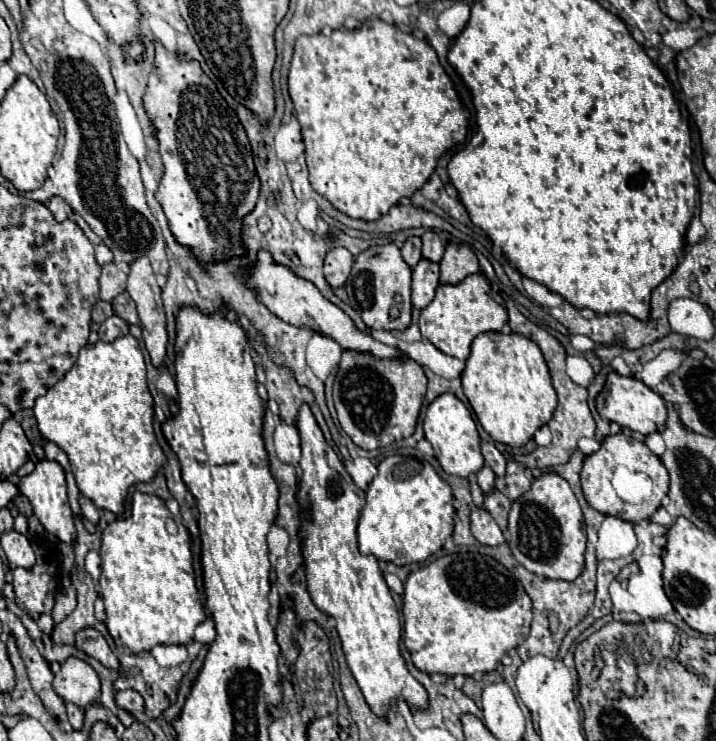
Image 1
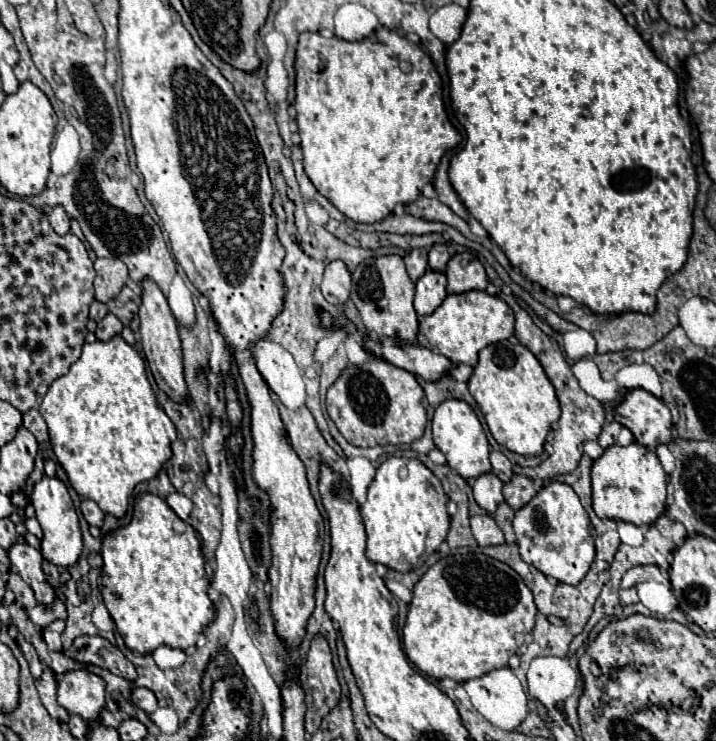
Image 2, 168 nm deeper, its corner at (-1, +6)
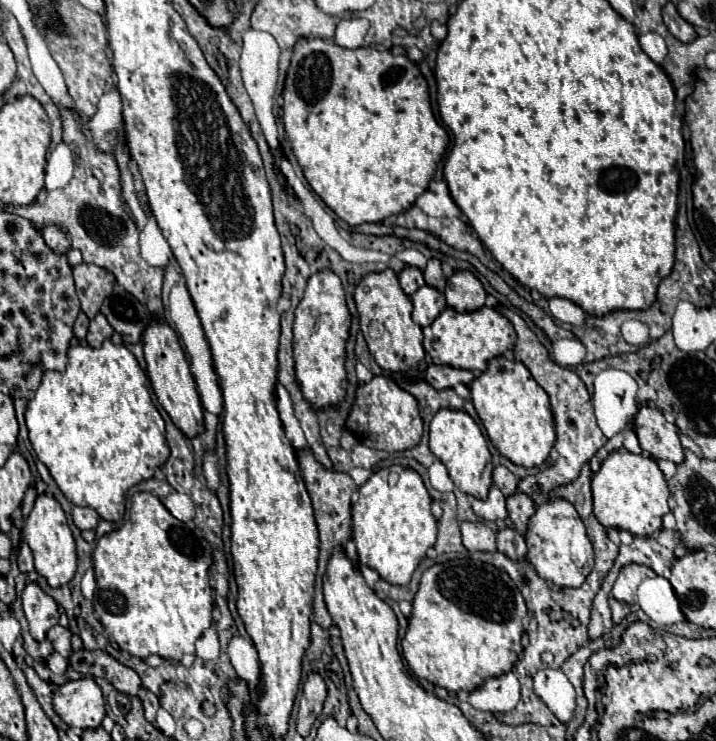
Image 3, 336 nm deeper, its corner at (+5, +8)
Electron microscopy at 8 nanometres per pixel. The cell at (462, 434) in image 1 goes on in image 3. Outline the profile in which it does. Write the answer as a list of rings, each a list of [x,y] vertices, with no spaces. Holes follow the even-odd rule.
[[[442,408],[438,416],[430,422],[430,450],[448,468],[448,474],[456,488],[476,498],[486,498],[492,486],[492,462],[486,438],[478,424],[466,412],[454,412],[452,408]]]

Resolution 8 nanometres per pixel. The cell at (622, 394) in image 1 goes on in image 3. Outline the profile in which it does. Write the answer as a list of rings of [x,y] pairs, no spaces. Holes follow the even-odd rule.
[[[640,406],[634,416],[634,432],[648,456],[656,460],[672,460],[676,464],[684,460],[684,450],[678,440],[678,428],[666,422],[664,414],[658,408]]]

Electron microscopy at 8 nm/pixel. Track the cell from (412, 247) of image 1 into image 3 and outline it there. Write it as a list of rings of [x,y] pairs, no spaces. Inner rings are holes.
[[[406,266],[406,268],[398,274],[398,278],[400,278],[402,290],[404,290],[408,296],[414,294],[420,286],[426,284],[426,282],[424,282],[424,276],[422,276],[422,270],[416,268],[416,266]]]

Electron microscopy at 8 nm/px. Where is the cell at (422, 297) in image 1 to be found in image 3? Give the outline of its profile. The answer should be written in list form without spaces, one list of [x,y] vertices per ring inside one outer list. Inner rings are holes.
[[[428,284],[418,288],[418,292],[414,292],[414,296],[410,296],[410,298],[414,304],[412,318],[420,326],[428,326],[446,308],[444,294],[438,292],[438,288],[430,288]]]

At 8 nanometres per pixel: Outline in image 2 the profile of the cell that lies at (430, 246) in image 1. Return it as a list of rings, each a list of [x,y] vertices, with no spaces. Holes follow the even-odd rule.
[[[436,244],[436,246],[430,248],[430,252],[428,252],[428,268],[430,270],[444,272],[448,260],[450,260],[450,254],[448,254],[448,250],[446,250],[444,244]]]

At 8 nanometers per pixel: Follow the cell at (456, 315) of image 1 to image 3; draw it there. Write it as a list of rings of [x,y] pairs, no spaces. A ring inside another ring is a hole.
[[[482,306],[472,312],[458,312],[454,308],[444,308],[434,324],[424,328],[424,350],[430,354],[434,364],[446,364],[464,370],[486,370],[486,362],[504,354],[504,350],[514,348],[516,332],[498,310]]]

